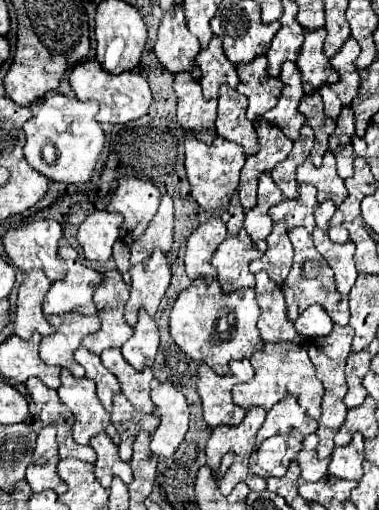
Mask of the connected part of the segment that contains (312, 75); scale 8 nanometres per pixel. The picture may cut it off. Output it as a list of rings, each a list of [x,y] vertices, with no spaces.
[[[325,29],[303,31],[305,41],[297,57],[297,67],[303,75],[303,89],[305,93],[311,93],[313,89],[319,89],[325,83],[337,83],[339,75],[331,69],[329,59],[323,53],[323,41],[325,41]]]

